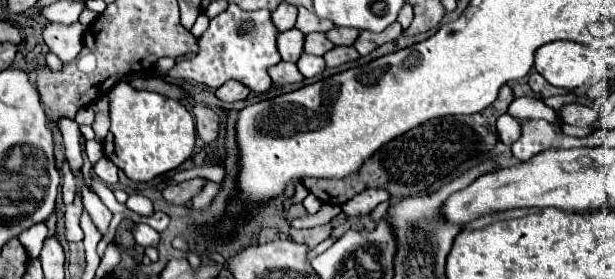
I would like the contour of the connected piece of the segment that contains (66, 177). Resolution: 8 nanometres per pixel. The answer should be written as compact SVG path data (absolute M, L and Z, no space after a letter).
M69 160L63 162L61 174L63 174L63 184L61 184L63 200L65 200L65 204L71 204L71 200L75 198L75 176L73 176L73 172L69 168Z

